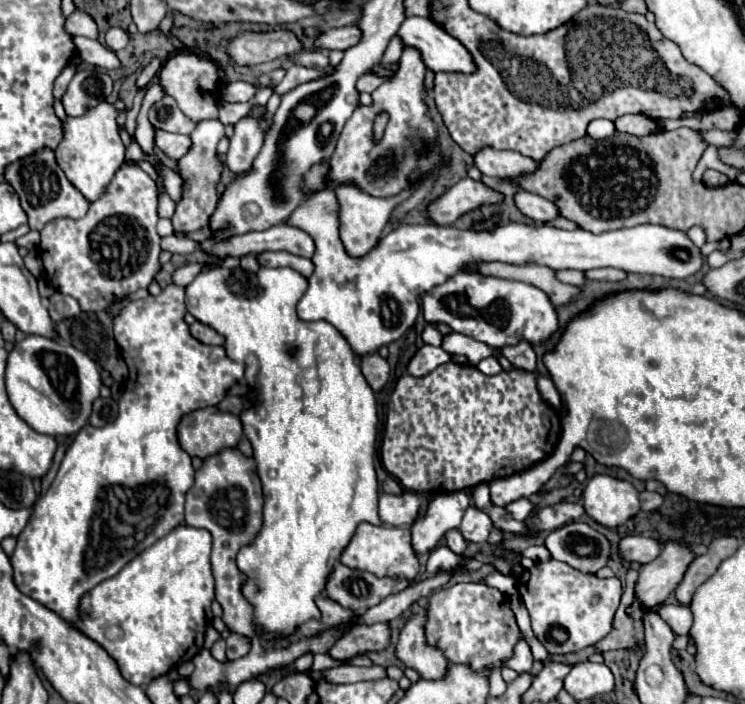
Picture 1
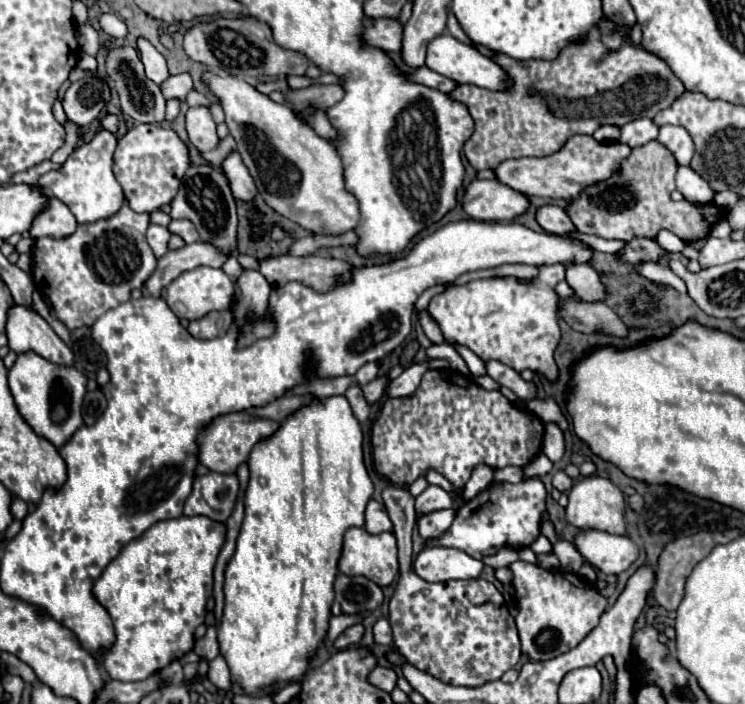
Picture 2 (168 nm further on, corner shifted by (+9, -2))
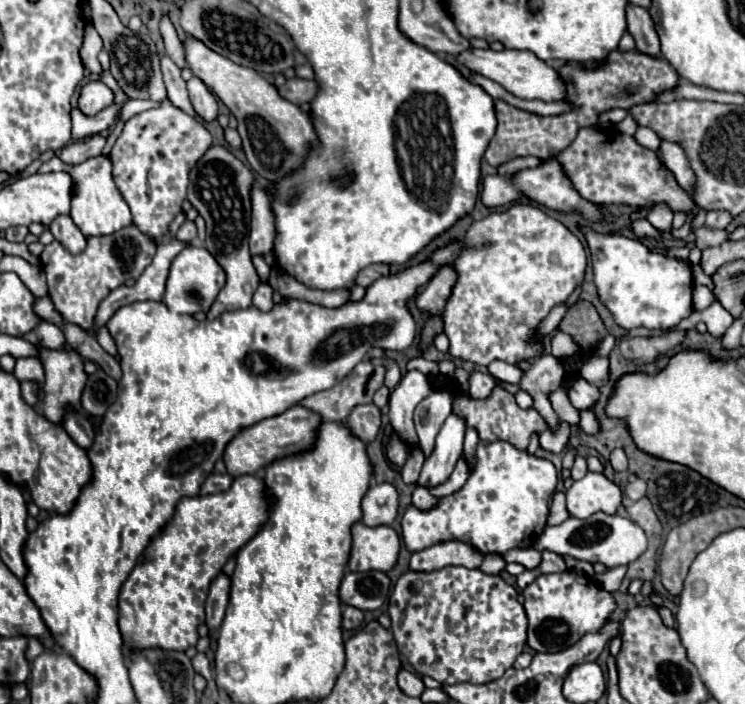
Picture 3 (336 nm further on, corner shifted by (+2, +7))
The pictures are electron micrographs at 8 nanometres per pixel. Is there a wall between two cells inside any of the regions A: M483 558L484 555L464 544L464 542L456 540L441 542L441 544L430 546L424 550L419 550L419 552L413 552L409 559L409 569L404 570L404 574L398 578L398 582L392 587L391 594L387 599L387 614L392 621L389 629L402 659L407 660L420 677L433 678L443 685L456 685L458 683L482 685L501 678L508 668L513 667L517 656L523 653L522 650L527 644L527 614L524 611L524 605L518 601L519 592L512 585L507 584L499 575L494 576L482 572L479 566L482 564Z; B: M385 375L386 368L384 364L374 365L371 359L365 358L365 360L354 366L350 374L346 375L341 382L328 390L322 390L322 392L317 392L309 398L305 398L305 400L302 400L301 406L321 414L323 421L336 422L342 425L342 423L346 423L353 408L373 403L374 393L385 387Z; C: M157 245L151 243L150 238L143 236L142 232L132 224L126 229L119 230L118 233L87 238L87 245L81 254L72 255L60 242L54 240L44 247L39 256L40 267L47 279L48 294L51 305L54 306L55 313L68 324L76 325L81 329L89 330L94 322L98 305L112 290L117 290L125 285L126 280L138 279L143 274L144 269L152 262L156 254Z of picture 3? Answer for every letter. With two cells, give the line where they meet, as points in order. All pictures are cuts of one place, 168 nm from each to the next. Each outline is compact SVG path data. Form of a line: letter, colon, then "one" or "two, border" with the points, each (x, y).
A: two, border (408, 569), (424, 572), (440, 569), (446, 565), (462, 565), (478, 569)
B: one
C: one

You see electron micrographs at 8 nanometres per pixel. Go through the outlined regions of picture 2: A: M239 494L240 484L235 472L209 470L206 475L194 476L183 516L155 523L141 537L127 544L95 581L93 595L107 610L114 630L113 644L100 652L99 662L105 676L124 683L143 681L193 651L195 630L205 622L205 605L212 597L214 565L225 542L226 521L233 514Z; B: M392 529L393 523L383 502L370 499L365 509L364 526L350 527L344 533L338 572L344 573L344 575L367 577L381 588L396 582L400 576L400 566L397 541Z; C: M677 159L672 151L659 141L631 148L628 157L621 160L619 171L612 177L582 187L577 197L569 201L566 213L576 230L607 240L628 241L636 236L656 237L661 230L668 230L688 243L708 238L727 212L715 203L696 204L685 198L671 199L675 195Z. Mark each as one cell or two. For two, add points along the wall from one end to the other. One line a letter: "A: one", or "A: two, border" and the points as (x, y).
A: two, border (183, 516), (202, 515), (225, 524)
B: two, border (363, 527), (372, 533), (391, 532)
C: one

